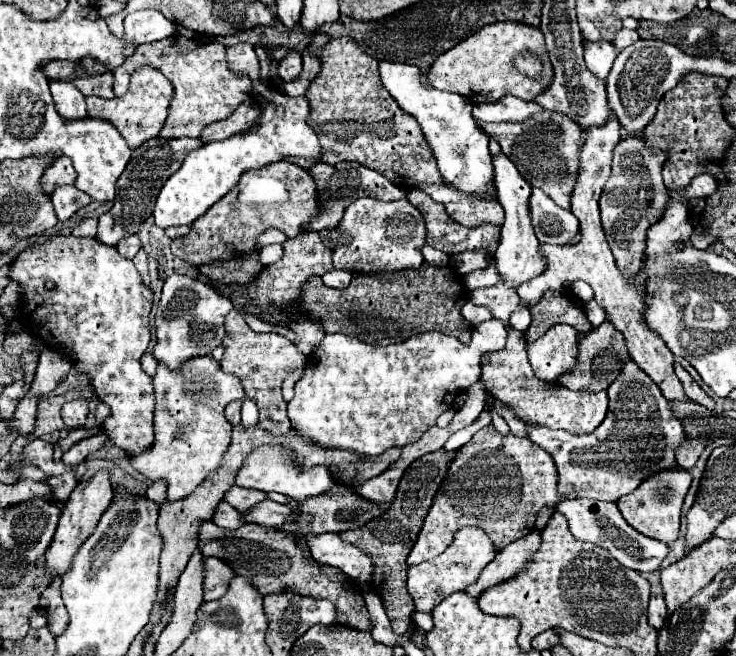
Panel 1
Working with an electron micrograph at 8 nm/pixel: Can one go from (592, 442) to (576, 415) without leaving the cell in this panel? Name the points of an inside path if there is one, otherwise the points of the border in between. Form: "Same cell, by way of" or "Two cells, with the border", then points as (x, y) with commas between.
Two cells, with the border (526, 424), (563, 430), (575, 435), (594, 433), (595, 429), (605, 420), (608, 411), (608, 393), (606, 391)

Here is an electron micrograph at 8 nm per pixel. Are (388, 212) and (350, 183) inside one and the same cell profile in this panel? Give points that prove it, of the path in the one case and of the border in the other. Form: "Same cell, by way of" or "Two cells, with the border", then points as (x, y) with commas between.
Two cells, with the border (320, 232), (326, 228), (330, 229), (338, 226), (343, 218), (345, 209), (353, 201), (361, 197), (372, 197), (373, 199), (386, 202), (406, 198)

